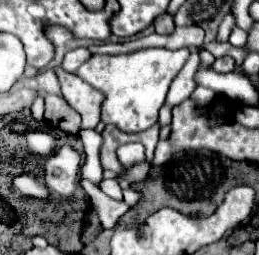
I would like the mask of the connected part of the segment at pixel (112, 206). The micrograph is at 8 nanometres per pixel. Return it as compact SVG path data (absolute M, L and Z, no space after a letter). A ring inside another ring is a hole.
M82 179L80 181L84 191L88 193L92 205L96 207L96 213L100 215L100 221L102 221L102 227L104 229L116 229L118 219L128 211L128 207L122 203L122 201L114 201L110 199L108 195L104 195L94 183Z

